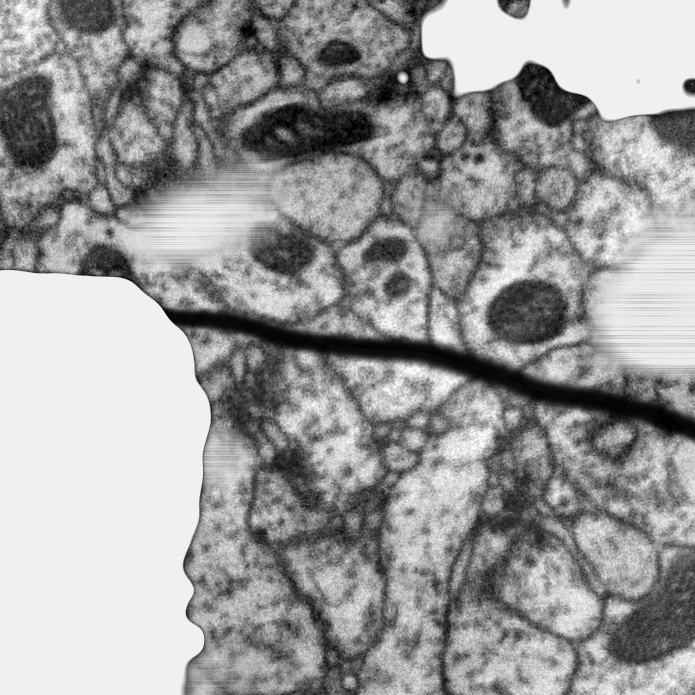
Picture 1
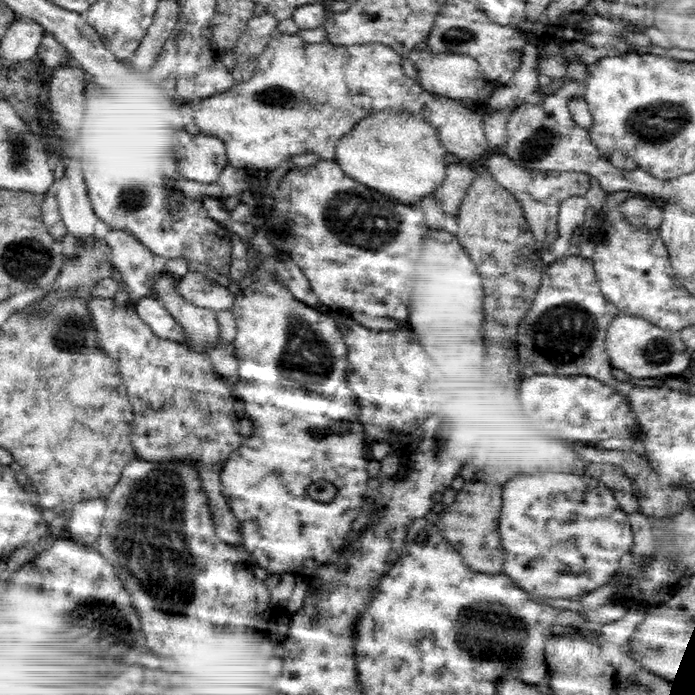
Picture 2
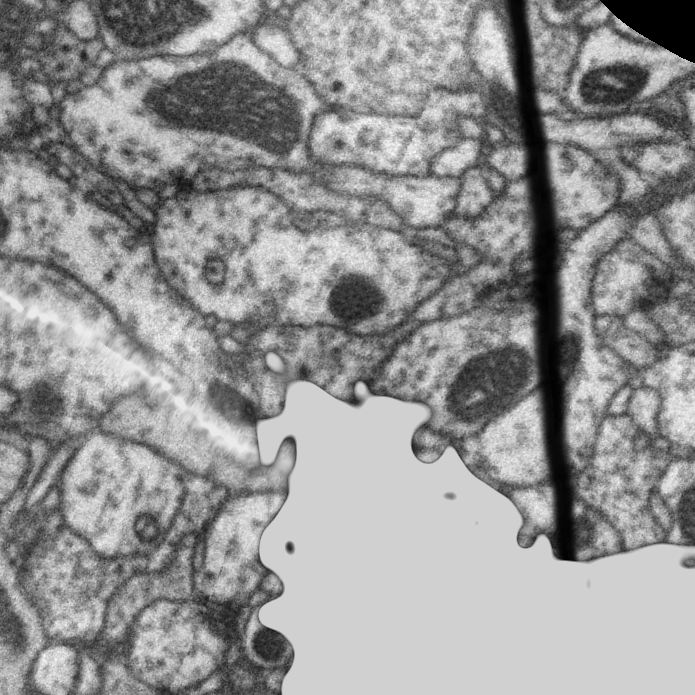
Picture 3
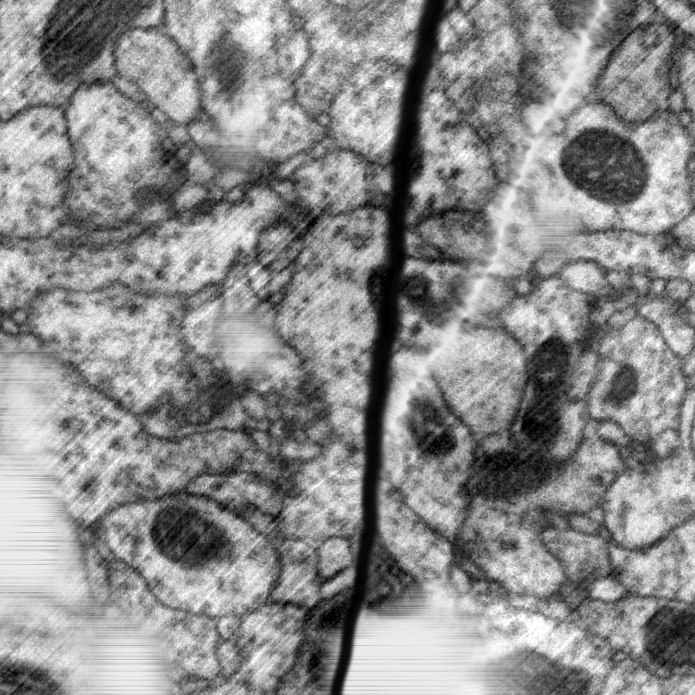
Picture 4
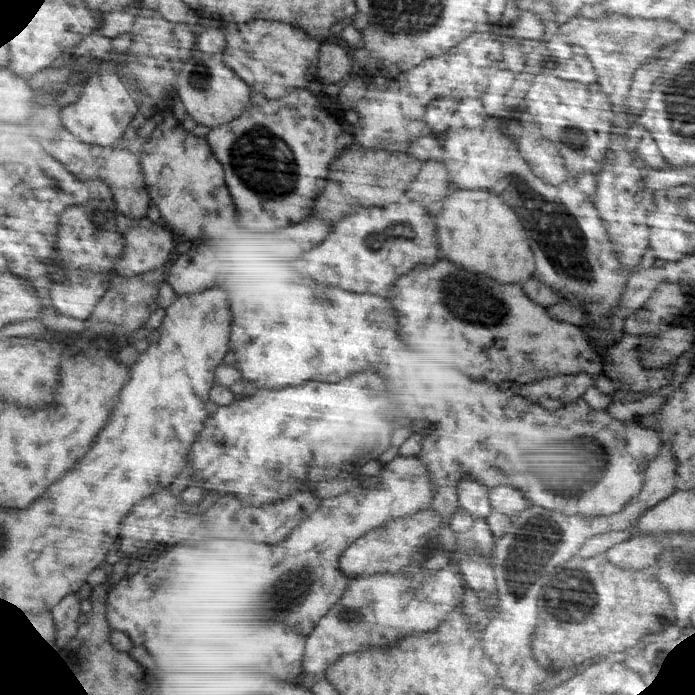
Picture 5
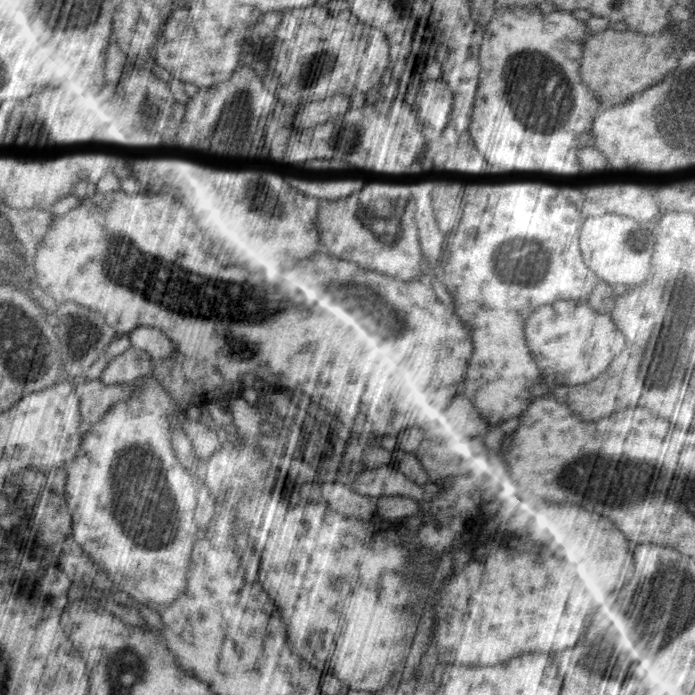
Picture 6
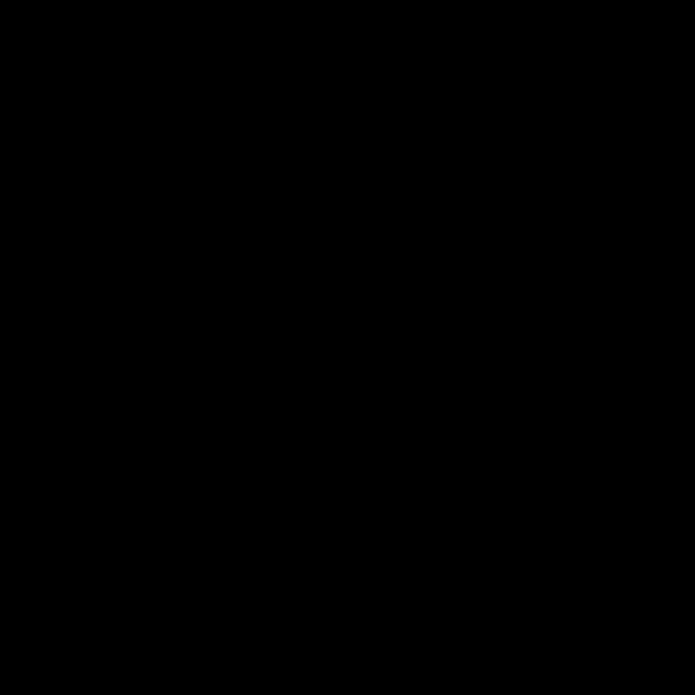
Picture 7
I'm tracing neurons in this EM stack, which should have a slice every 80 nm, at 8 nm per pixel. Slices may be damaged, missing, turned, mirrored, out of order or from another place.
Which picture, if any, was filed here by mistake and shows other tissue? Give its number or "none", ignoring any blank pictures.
none

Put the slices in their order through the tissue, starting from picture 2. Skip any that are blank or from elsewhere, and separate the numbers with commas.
2, 3, 5, 1, 4, 6

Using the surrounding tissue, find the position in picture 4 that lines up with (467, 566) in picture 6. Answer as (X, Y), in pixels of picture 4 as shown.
(151, 216)

